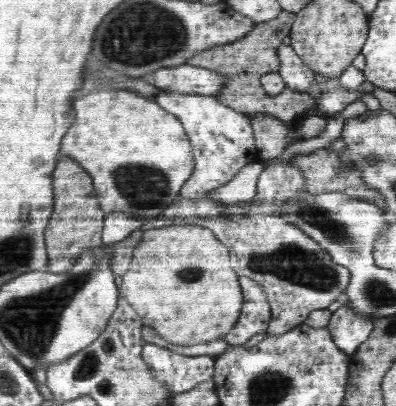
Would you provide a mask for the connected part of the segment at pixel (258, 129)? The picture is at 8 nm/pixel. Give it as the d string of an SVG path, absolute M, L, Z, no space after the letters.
M261 112L253 114L250 122L261 159L279 158L289 145L289 127L279 118Z

